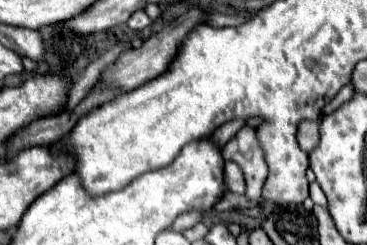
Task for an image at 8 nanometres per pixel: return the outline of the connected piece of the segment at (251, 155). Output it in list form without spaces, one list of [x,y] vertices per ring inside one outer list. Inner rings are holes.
[[[244,126],[224,148],[222,148],[224,160],[236,162],[246,176],[246,196],[250,200],[260,198],[260,190],[268,176],[268,166],[264,160],[262,146],[256,138],[256,128]]]

